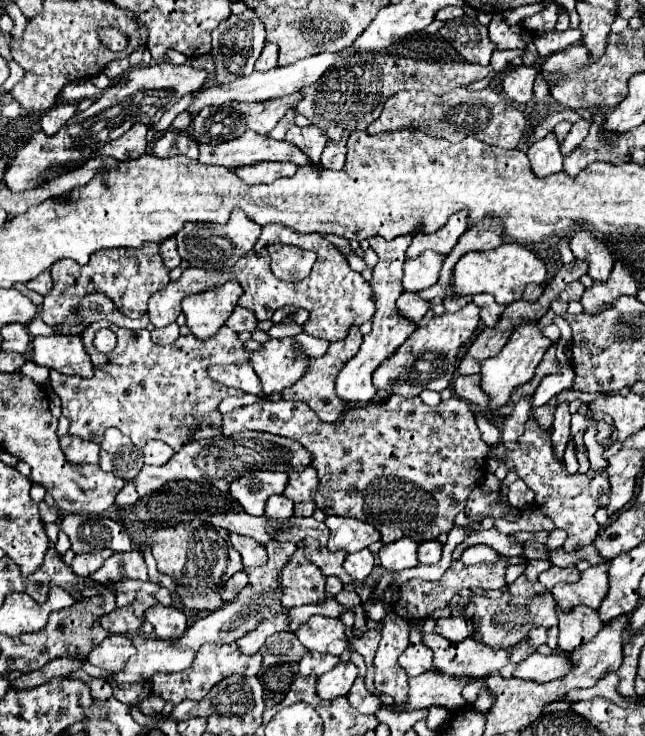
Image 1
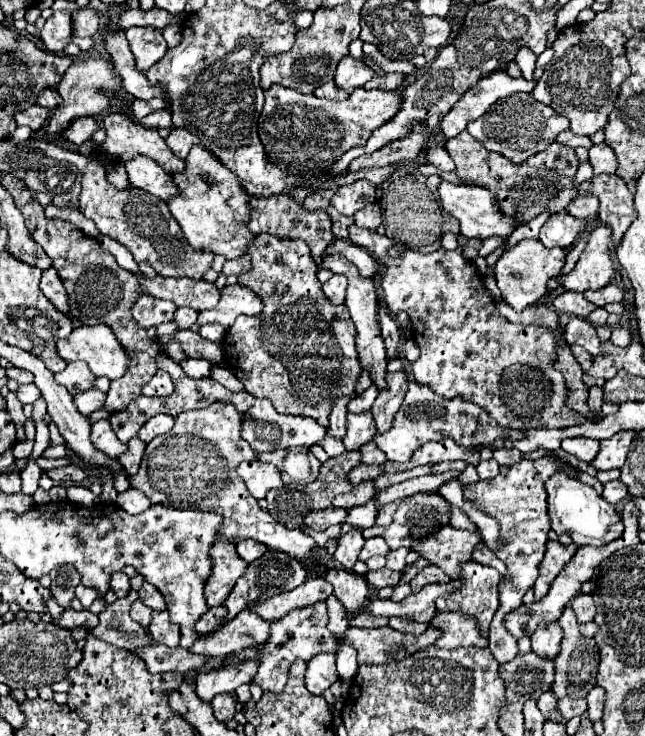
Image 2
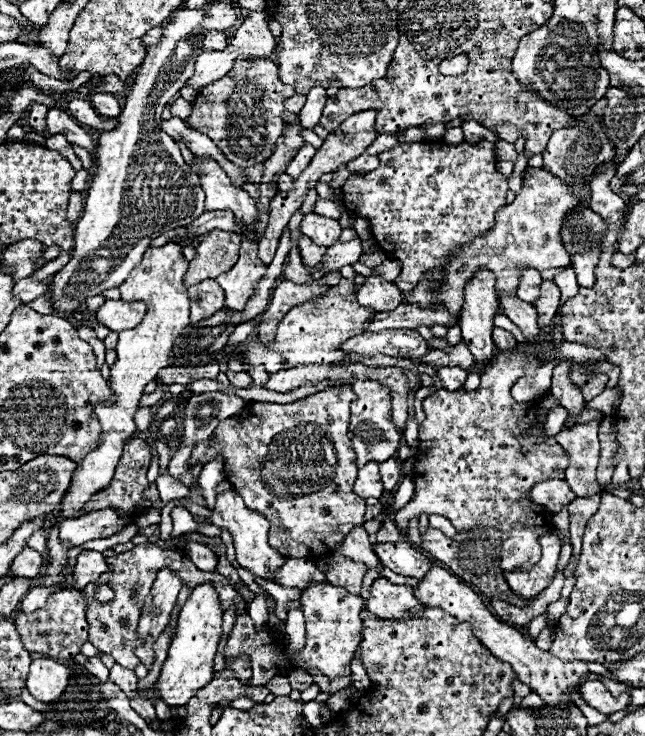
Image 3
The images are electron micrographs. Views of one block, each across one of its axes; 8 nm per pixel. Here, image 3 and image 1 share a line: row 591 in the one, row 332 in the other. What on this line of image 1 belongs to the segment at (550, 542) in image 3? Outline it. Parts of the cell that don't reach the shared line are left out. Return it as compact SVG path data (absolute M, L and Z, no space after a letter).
M524 322L524 324L516 326L516 330L512 332L508 344L500 350L498 356L488 358L488 360L482 362L482 370L480 370L480 374L482 374L482 390L486 394L490 394L490 398L492 398L490 406L492 408L500 408L502 404L506 404L516 386L526 384L526 382L532 380L534 370L540 364L540 360L544 358L550 344L552 344L552 340L542 334L542 328L538 326L538 322Z

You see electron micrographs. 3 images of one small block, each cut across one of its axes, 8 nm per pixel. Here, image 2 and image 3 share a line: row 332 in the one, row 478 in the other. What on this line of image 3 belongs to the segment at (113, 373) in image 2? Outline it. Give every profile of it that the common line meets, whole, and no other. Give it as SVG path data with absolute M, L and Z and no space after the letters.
M164 244L160 248L148 248L144 252L144 258L136 270L130 272L130 276L120 286L120 298L122 300L144 300L148 304L148 312L144 320L132 328L120 332L118 338L118 360L110 368L110 388L114 392L112 404L96 404L94 418L100 422L100 444L76 464L76 470L72 472L70 486L66 494L62 496L60 510L56 516L82 516L84 504L92 498L92 494L100 492L100 488L106 488L112 482L116 464L120 460L120 452L124 444L134 436L134 412L138 410L140 396L144 394L144 386L150 380L156 380L158 372L164 366L178 364L178 354L174 352L174 344L178 342L178 336L184 332L184 328L190 324L190 310L188 310L188 294L184 290L184 272L188 270L188 262L180 254L180 244Z

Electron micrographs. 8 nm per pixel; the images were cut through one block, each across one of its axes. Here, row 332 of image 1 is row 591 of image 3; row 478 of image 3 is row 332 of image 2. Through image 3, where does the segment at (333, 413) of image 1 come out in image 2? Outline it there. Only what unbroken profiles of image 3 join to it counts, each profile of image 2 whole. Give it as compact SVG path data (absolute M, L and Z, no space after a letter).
M258 234L248 246L252 258L252 270L238 276L238 284L256 292L264 304L258 316L238 316L224 338L224 366L244 384L246 392L256 398L268 398L280 414L308 416L322 422L328 428L330 410L340 396L354 396L354 384L360 376L358 352L356 352L356 328L348 318L348 308L334 306L324 298L322 284L316 278L316 262L308 244L302 238L280 238L270 234Z

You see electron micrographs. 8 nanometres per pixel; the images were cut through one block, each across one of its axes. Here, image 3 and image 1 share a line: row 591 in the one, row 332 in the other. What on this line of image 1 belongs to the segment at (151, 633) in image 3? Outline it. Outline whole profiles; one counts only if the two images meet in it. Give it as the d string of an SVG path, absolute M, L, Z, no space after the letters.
M176 322L170 324L170 326L166 326L166 328L152 330L152 340L156 344L172 344L178 336L180 336L180 326Z

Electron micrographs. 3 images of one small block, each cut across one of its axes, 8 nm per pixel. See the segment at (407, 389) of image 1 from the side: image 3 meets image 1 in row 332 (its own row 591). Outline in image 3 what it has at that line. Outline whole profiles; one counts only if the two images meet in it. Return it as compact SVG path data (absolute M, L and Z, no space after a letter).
M434 566L426 572L426 576L420 580L420 584L414 588L414 596L420 600L420 604L424 606L434 606L434 608L442 608L444 612L448 612L450 616L456 616L458 620L464 620L472 626L474 636L500 660L512 664L514 672L518 674L518 678L528 684L536 694L540 694L548 706L558 706L558 708L568 708L572 700L570 690L580 690L580 686L588 680L588 666L582 662L560 662L556 656L552 656L550 652L540 650L534 640L526 638L524 634L520 634L518 628L498 620L482 602L482 598L466 584L466 582L458 582L448 570Z

